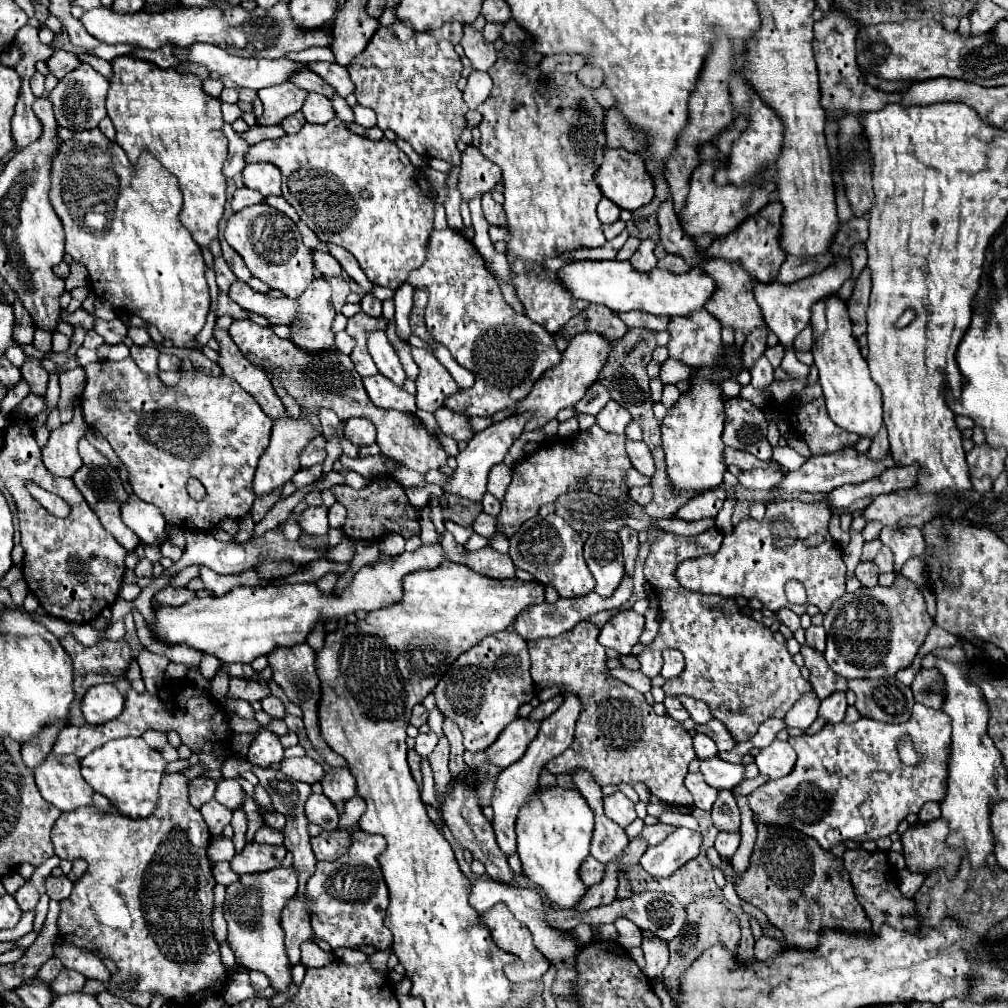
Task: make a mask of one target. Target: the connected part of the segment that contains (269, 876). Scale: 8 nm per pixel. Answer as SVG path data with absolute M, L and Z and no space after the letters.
M271 869L263 873L241 875L237 883L227 887L223 911L229 927L227 943L237 963L245 971L261 971L267 975L275 993L285 993L291 985L291 963L283 945L281 909L297 893L297 873L289 869Z

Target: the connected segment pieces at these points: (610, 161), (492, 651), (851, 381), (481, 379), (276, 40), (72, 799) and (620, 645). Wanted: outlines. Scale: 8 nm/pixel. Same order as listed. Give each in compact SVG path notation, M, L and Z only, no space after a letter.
M607 149L605 153L605 163L597 169L595 179L607 199L611 199L615 205L627 211L635 211L655 197L655 185L653 179L645 167L645 161L641 159L639 153L629 153L625 149Z
M503 631L485 637L477 647L463 653L443 675L441 683L435 687L437 707L461 727L467 751L485 751L499 733L517 719L519 707L531 701L535 683L529 667L527 643L515 631Z
M839 295L821 299L813 305L813 357L819 369L819 383L827 401L827 411L833 423L847 431L855 431L861 437L873 437L883 425L881 391L869 375L869 367L861 357L859 343L851 333L851 321L847 315L845 301Z
M433 231L429 253L423 267L411 271L407 279L413 287L425 287L429 293L429 303L425 307L425 323L429 335L443 343L455 357L455 361L475 375L475 385L461 389L457 395L445 399L445 407L469 417L493 417L497 411L513 405L515 401L529 395L533 383L551 367L561 363L561 353L555 347L553 337L545 327L533 323L529 317L517 313L501 295L499 285L485 267L483 257L459 231Z
M279 1L275 7L271 7L269 11L263 11L261 7L255 7L253 11L245 11L241 5L237 7L229 7L229 11L221 11L219 7L177 7L177 9L167 9L161 13L131 13L131 15L121 15L115 13L111 9L105 7L95 7L85 11L85 15L81 17L81 23L85 25L85 29L99 39L101 43L109 43L109 45L117 45L117 43L127 43L127 45L135 45L135 47L143 47L143 49L159 49L163 45L179 45L179 47L191 47L193 43L211 43L217 47L223 47L225 51L233 51L237 57L267 57L267 59L279 59L285 57L291 51L303 51L309 47L331 47L333 43L333 33L329 25L323 25L319 29L313 31L301 31L295 23L293 17L289 17L289 5Z
M51 751L45 763L37 767L35 781L41 795L63 813L91 803L93 789L81 777L79 759L75 755L53 755Z
M633 609L619 611L613 615L599 633L599 643L603 647L615 649L621 655L627 655L635 643L639 643L643 631L643 615L635 613Z

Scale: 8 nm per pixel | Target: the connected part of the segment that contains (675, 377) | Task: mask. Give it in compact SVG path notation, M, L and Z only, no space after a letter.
M667 359L661 365L659 377L663 379L663 383L677 383L681 379L689 379L691 377L691 367L687 363L681 363L681 361L675 361L675 359Z

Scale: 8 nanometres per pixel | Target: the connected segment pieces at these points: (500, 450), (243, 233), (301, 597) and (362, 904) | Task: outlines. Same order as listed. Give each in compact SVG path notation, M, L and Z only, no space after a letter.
M529 411L513 415L513 417L507 417L507 419L499 421L499 423L489 425L487 429L475 433L475 437L469 441L467 449L457 455L457 469L453 471L453 475L447 481L447 485L445 485L443 491L461 495L461 497L471 499L471 501L481 501L483 495L487 493L487 477L489 477L491 467L497 465L497 463L501 463L505 459L509 447L513 445L515 439L519 439L519 435L523 433L523 427L525 427L527 421L529 421Z
M259 203L231 215L225 227L225 241L241 255L253 277L279 289L289 299L297 299L313 281L313 255L303 245L297 225L281 211Z
M439 543L421 545L413 553L401 553L393 561L375 563L373 567L361 567L353 583L343 589L341 595L323 595L315 583L305 585L267 585L267 587L235 587L223 597L193 599L193 603L181 607L161 607L155 611L155 637L171 645L187 643L197 651L215 655L223 663L251 663L259 655L267 655L275 647L291 647L303 643L319 617L339 619L355 611L375 611L401 599L403 575L417 569L435 569L445 551Z
M357 831L351 849L345 855L341 855L337 861L317 863L317 871L307 883L313 937L329 941L333 949L357 949L359 945L371 945L375 951L391 949L391 931L383 925L389 893L377 861L381 851L385 851L385 839L381 835Z

